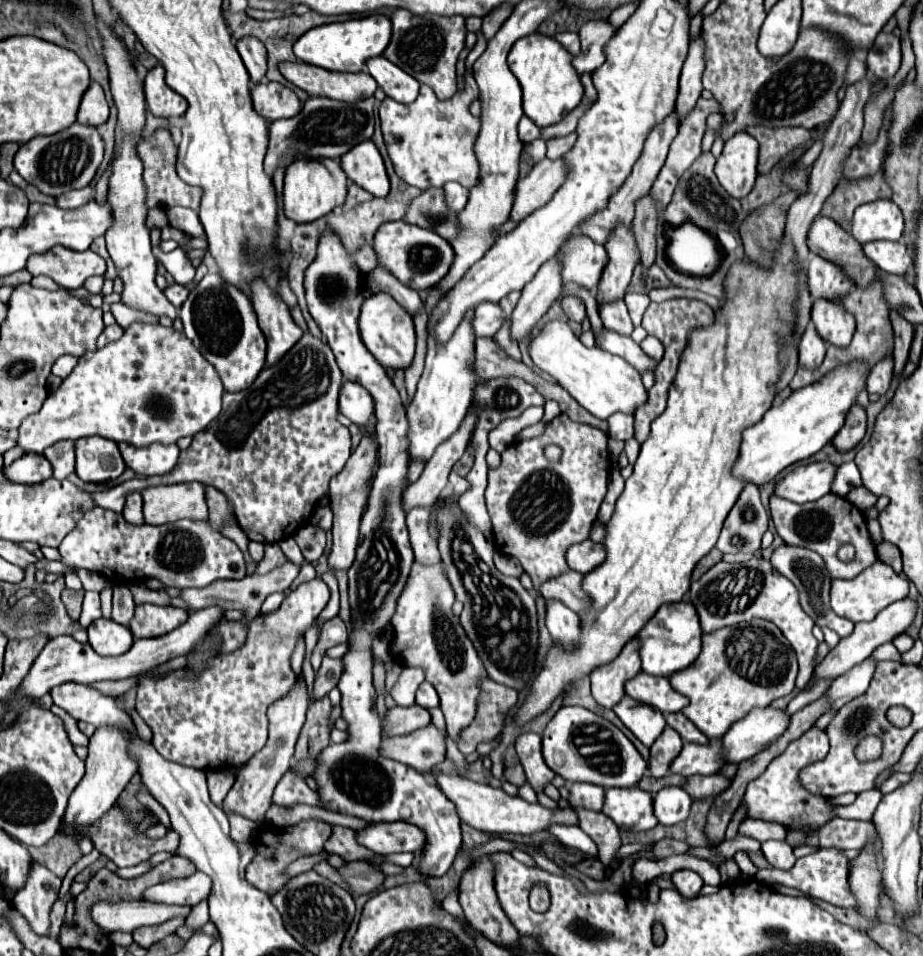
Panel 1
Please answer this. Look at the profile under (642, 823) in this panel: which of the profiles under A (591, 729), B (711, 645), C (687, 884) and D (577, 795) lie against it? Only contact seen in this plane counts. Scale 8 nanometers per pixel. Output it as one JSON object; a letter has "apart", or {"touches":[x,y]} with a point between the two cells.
{"A":{"touches":[620,787]},"B":"apart","C":"apart","D":{"touches":[603,800]}}

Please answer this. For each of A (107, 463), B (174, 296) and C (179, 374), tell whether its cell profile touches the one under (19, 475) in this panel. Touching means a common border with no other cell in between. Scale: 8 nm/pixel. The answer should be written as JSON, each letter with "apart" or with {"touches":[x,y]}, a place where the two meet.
{"A":"apart","B":"apart","C":{"touches":[34,452]}}

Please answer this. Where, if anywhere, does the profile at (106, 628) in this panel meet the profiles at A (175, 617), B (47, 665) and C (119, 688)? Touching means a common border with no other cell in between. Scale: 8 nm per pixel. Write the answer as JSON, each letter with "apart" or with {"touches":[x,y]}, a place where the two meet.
{"A":{"touches":[130,631]},"B":{"touches":[109,655]},"C":"apart"}

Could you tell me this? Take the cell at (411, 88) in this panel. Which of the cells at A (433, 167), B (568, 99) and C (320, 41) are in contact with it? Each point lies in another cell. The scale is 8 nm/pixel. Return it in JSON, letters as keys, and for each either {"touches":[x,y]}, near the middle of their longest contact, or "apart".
{"A":{"touches":[403,102]},"B":"apart","C":{"touches":[371,58]}}

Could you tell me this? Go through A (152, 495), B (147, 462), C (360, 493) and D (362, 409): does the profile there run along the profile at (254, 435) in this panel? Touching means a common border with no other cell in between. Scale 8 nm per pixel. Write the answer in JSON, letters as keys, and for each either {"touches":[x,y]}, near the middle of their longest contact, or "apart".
{"A":{"touches":[174,484]},"B":{"touches":[163,474]},"C":{"touches":[337,474]},"D":{"touches":[338,396]}}

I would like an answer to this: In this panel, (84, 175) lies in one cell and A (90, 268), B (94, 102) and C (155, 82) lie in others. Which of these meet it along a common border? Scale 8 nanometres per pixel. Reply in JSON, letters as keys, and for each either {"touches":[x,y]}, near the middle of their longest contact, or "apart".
{"A":"apart","B":{"touches":[86,124]},"C":"apart"}

